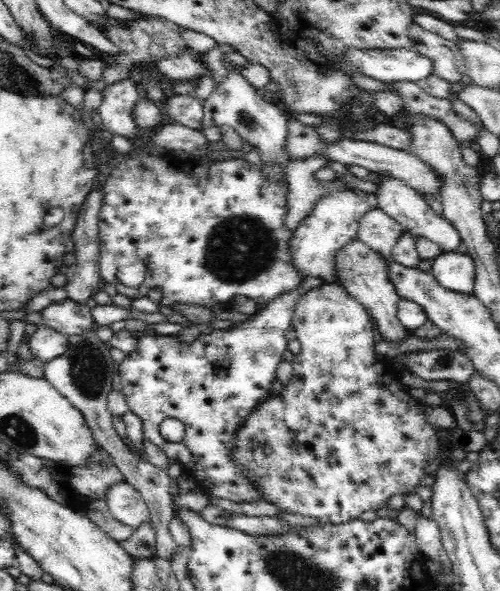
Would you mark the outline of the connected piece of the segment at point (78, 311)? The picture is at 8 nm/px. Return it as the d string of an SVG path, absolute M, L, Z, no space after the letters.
M67 297L44 307L38 313L41 318L39 326L52 328L66 336L92 330L94 319L91 316L91 306L87 306L85 302L75 302Z

